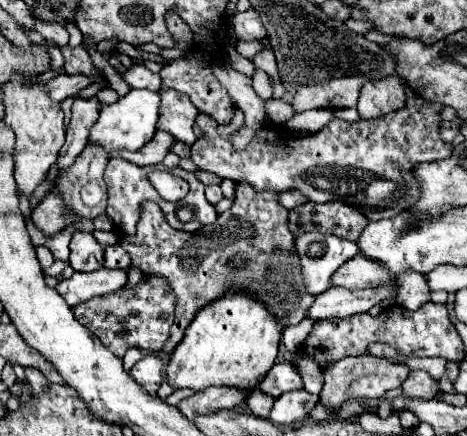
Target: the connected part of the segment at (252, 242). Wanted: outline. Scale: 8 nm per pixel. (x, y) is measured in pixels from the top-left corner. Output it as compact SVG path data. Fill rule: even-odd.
M244 181L236 185L234 205L220 213L214 225L208 225L206 231L176 231L164 223L164 215L156 203L146 203L136 235L122 237L120 245L132 257L132 265L138 265L142 273L164 275L174 289L178 301L176 319L170 327L170 339L164 343L162 353L172 353L176 349L186 327L196 317L196 311L230 291L242 291L260 301L282 327L298 325L306 319L308 309L316 299L306 291L302 281L294 235L290 235L288 229L288 209L278 203L278 193L256 191ZM158 225L166 225L166 231ZM238 253L244 255L244 269L228 269L228 263Z

